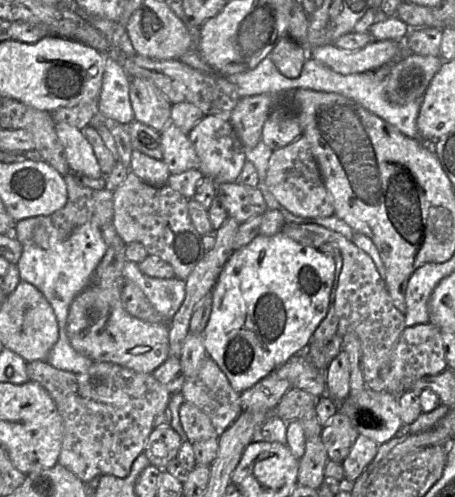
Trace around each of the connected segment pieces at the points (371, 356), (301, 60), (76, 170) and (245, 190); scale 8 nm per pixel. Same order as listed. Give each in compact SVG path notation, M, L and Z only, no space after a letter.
M285 223L281 232L296 242L318 248L325 243L335 244L342 256L342 269L335 291L334 306L338 316L338 334L343 337L354 332L361 344L365 386L373 391L385 391L380 376L403 332L405 315L393 304L385 281L380 277L372 259L343 235L317 224Z
M286 36L275 45L269 57L284 76L297 78L308 56L306 47Z
M65 122L55 123L54 128L71 172L77 176L102 177L92 146L81 131Z
M238 183L218 185L217 193L230 218L240 224L262 215L268 208L261 191Z

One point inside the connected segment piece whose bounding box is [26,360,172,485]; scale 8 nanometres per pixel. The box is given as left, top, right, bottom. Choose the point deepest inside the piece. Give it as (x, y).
(108, 412)

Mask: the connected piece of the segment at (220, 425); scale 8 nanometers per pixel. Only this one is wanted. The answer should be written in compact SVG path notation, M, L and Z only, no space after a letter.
M208 355L202 362L198 373L185 378L181 394L185 401L193 404L209 417L218 435L222 434L242 411L240 394L233 389L227 376Z

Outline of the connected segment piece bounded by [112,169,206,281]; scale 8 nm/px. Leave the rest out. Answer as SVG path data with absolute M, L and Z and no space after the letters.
M130 169L124 181L114 190L112 224L125 244L139 242L144 245L148 255L161 258L170 264L175 277L186 281L195 266L204 257L206 251L202 243L202 236L192 224L188 212L188 199L170 186L151 186L142 181Z

